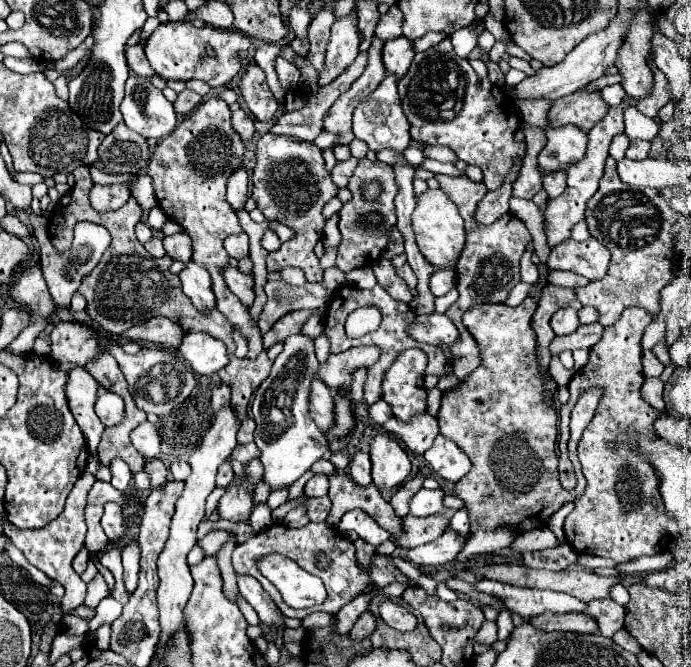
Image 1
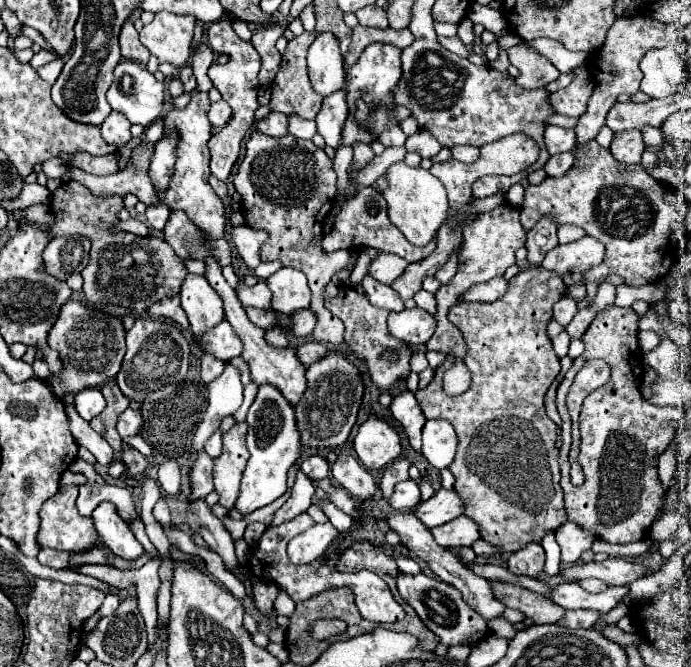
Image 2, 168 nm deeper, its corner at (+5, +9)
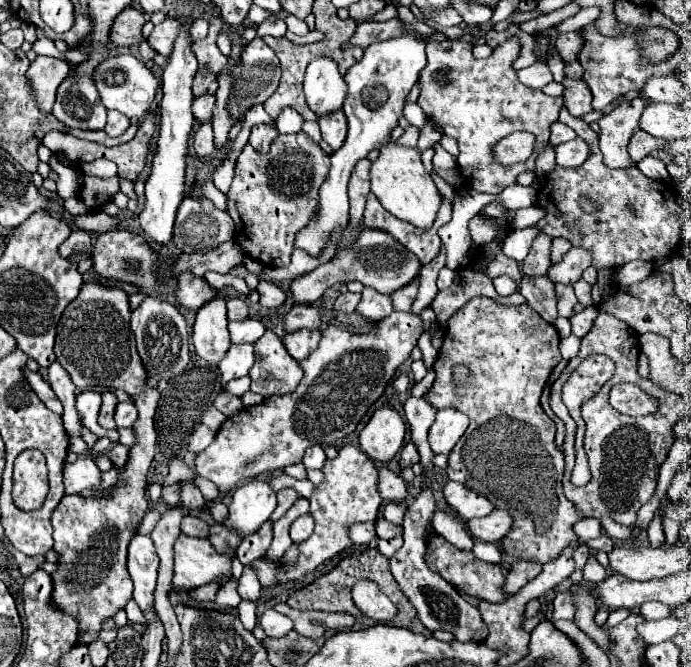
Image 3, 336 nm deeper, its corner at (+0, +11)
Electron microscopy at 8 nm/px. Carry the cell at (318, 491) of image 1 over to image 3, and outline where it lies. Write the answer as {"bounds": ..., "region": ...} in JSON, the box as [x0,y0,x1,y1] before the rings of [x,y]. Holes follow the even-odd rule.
{"bounds":[302,445,326,469],"region":[[[314,445],[306,451],[302,463],[306,465],[306,469],[322,469],[324,463],[326,463],[326,455],[324,455],[324,449],[320,445]]]}

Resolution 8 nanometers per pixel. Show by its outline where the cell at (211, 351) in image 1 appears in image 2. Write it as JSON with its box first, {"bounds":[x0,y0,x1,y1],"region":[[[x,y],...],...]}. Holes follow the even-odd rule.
{"bounds":[197,321,243,361],"region":[[[221,321],[217,327],[213,327],[207,333],[207,339],[203,339],[203,343],[197,341],[197,347],[201,351],[211,351],[215,353],[215,357],[229,361],[233,357],[239,357],[243,351],[243,343],[241,339],[235,335],[233,327],[227,321]]]}

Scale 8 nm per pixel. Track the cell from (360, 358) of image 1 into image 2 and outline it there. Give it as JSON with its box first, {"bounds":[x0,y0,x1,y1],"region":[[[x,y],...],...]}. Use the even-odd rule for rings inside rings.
{"bounds":[297,341,327,367],"region":[[[305,341],[297,347],[297,357],[305,367],[309,363],[321,359],[325,353],[327,353],[327,347],[325,347],[325,343],[319,343],[319,341]]]}

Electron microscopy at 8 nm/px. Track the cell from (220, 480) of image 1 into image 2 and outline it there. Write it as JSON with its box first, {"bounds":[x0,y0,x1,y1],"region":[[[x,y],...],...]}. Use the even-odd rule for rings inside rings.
{"bounds":[187,453,213,501],"region":[[[199,453],[191,471],[189,471],[189,487],[191,493],[187,495],[187,501],[195,501],[195,499],[203,499],[213,491],[213,459],[205,453]]]}

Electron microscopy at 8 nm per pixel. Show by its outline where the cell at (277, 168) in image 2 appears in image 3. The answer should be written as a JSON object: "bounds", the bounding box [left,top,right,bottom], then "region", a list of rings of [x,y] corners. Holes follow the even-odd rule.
{"bounds":[228,131,330,267],"region":[[[304,131],[294,135],[278,135],[268,155],[256,153],[250,143],[236,161],[236,175],[228,191],[228,213],[236,223],[236,241],[246,255],[268,265],[288,267],[294,251],[296,233],[316,219],[318,189],[326,181],[330,157]]]}

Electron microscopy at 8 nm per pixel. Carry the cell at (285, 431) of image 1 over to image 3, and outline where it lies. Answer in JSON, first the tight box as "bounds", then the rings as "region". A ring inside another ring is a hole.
{"bounds":[228,479,277,537],"region":[[[250,479],[240,485],[230,503],[228,527],[236,529],[242,537],[260,529],[264,521],[268,521],[270,513],[276,509],[277,495],[268,479]]]}

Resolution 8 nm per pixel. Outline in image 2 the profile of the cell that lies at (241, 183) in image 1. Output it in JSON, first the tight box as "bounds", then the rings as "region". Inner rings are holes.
{"bounds":[207,19,261,181],"region":[[[221,19],[221,21],[215,21],[209,25],[207,29],[207,43],[213,51],[225,51],[229,55],[229,61],[225,65],[219,65],[219,63],[213,63],[207,71],[213,87],[221,93],[221,97],[231,105],[233,109],[233,115],[229,119],[229,123],[215,131],[207,143],[209,147],[209,153],[211,153],[211,173],[225,181],[229,175],[231,175],[231,167],[233,163],[237,161],[239,157],[239,145],[241,145],[241,139],[245,137],[245,133],[253,127],[253,115],[257,111],[257,91],[259,91],[259,85],[257,85],[257,75],[259,75],[259,69],[261,69],[261,63],[259,63],[259,53],[251,47],[249,41],[241,41],[237,37],[237,33],[233,31],[233,23],[229,19]]]}

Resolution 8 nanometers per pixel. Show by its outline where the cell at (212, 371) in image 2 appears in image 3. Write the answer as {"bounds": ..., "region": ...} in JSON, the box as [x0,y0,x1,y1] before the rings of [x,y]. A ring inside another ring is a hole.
{"bounds":[192,295,232,365],"region":[[[218,295],[208,299],[196,313],[192,341],[196,353],[210,365],[218,365],[224,359],[224,353],[228,353],[228,347],[232,345],[226,329],[228,325],[226,313],[228,313],[226,299]]]}

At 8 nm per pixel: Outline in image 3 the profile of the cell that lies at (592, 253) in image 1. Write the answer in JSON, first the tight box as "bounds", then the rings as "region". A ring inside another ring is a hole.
{"bounds":[548,247,592,283],"region":[[[572,247],[562,261],[550,265],[548,269],[548,279],[554,283],[576,283],[582,273],[592,265],[592,253],[584,247]]]}

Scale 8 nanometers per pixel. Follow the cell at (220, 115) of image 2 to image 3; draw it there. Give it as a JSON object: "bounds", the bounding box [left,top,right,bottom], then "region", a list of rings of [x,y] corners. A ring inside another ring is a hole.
{"bounds":[192,93,216,121],"region":[[[206,93],[206,95],[198,97],[198,99],[194,99],[192,111],[194,111],[194,117],[198,121],[212,121],[214,107],[216,107],[216,97],[210,95],[210,93]]]}

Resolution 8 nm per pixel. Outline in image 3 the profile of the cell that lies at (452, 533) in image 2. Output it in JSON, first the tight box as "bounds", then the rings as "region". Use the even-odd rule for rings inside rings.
{"bounds":[466,511,512,543],"region":[[[492,511],[488,517],[478,517],[466,523],[472,539],[498,543],[512,525],[512,517],[506,511]]]}

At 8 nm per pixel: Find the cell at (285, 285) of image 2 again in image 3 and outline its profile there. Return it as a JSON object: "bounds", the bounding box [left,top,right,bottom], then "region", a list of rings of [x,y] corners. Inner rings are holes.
{"bounds":[290,229,420,305],"region":[[[362,229],[360,237],[356,237],[354,241],[344,243],[328,263],[320,265],[318,269],[298,275],[290,281],[290,293],[294,303],[298,305],[314,305],[322,293],[332,287],[334,283],[346,283],[346,281],[360,281],[366,287],[374,287],[380,293],[394,293],[396,289],[400,289],[402,285],[410,283],[416,273],[420,271],[420,263],[418,259],[408,253],[408,249],[404,245],[400,245],[398,241],[394,241],[388,233],[384,231],[372,231],[372,229]]]}

